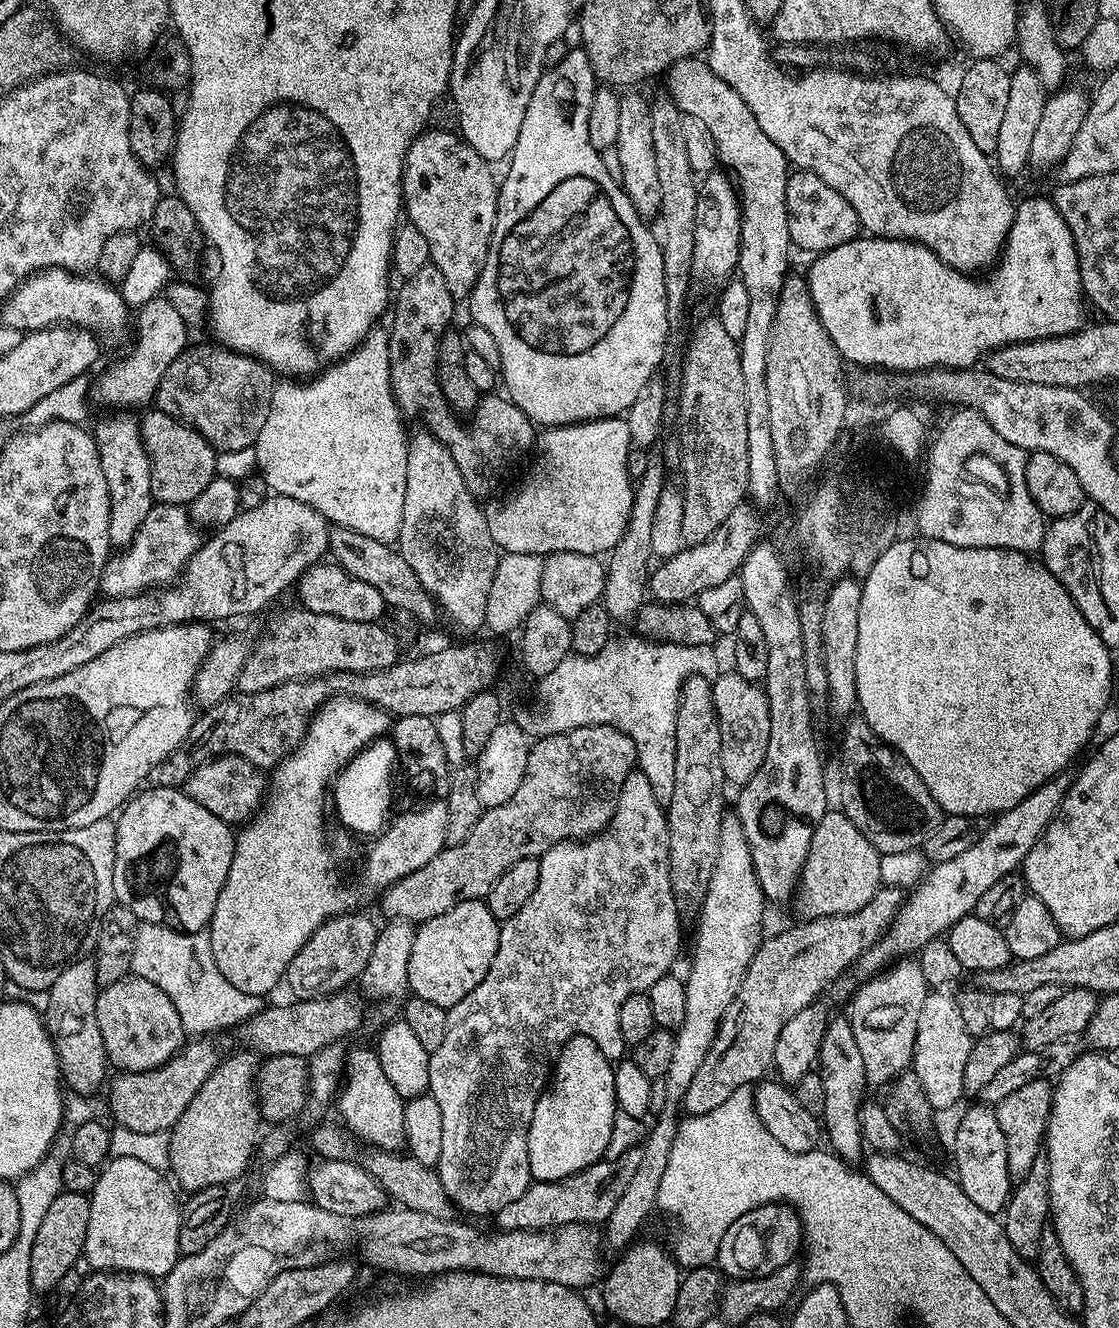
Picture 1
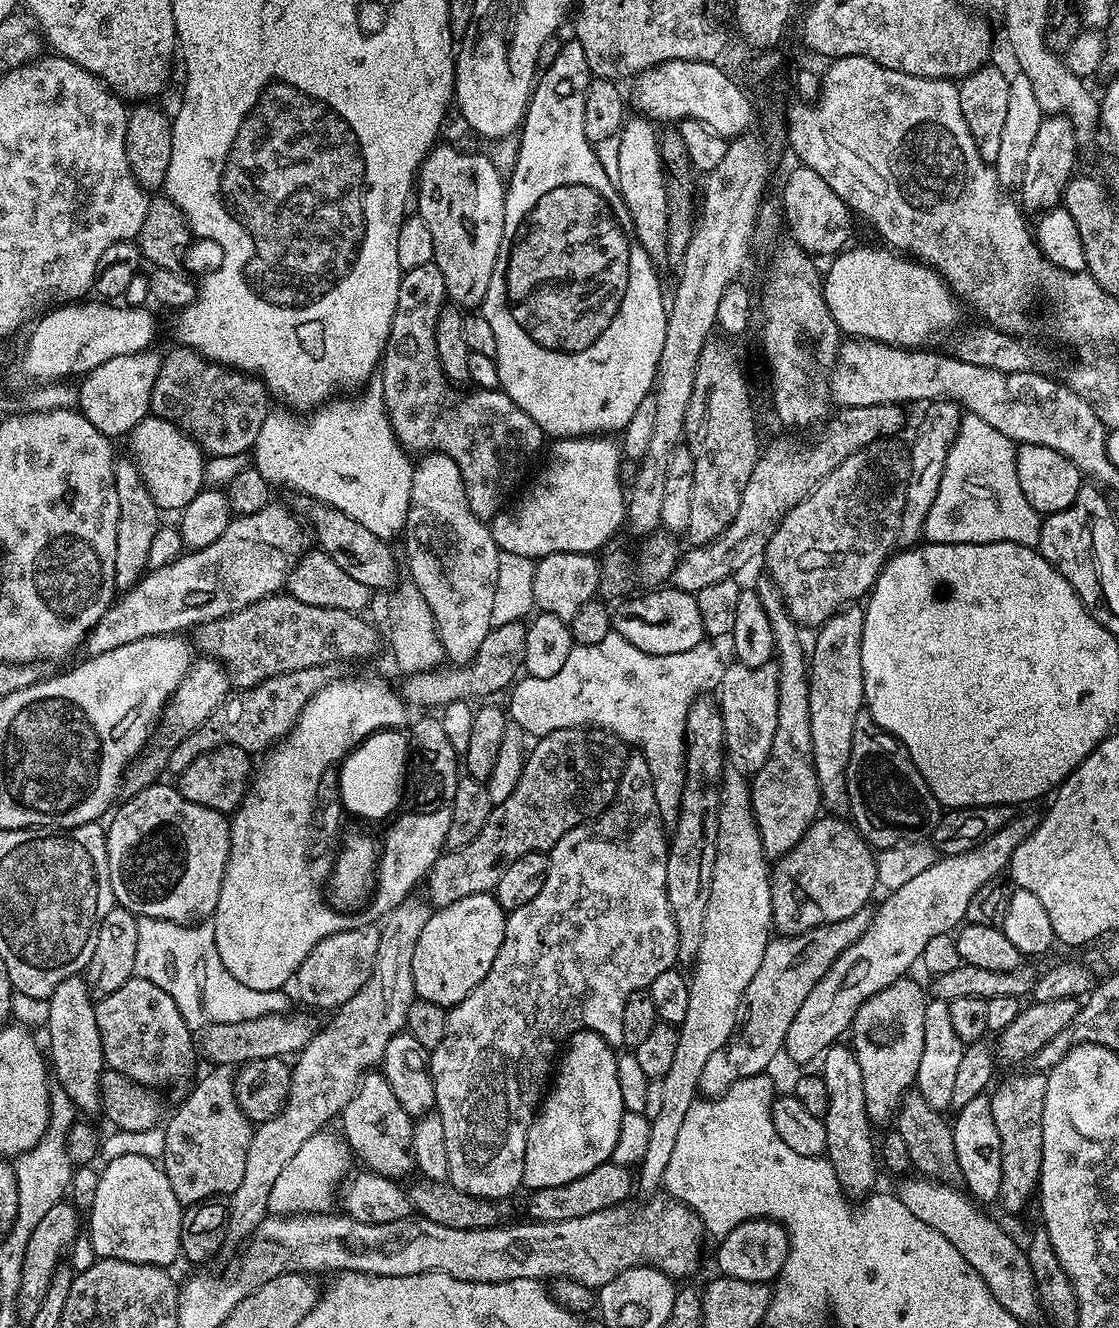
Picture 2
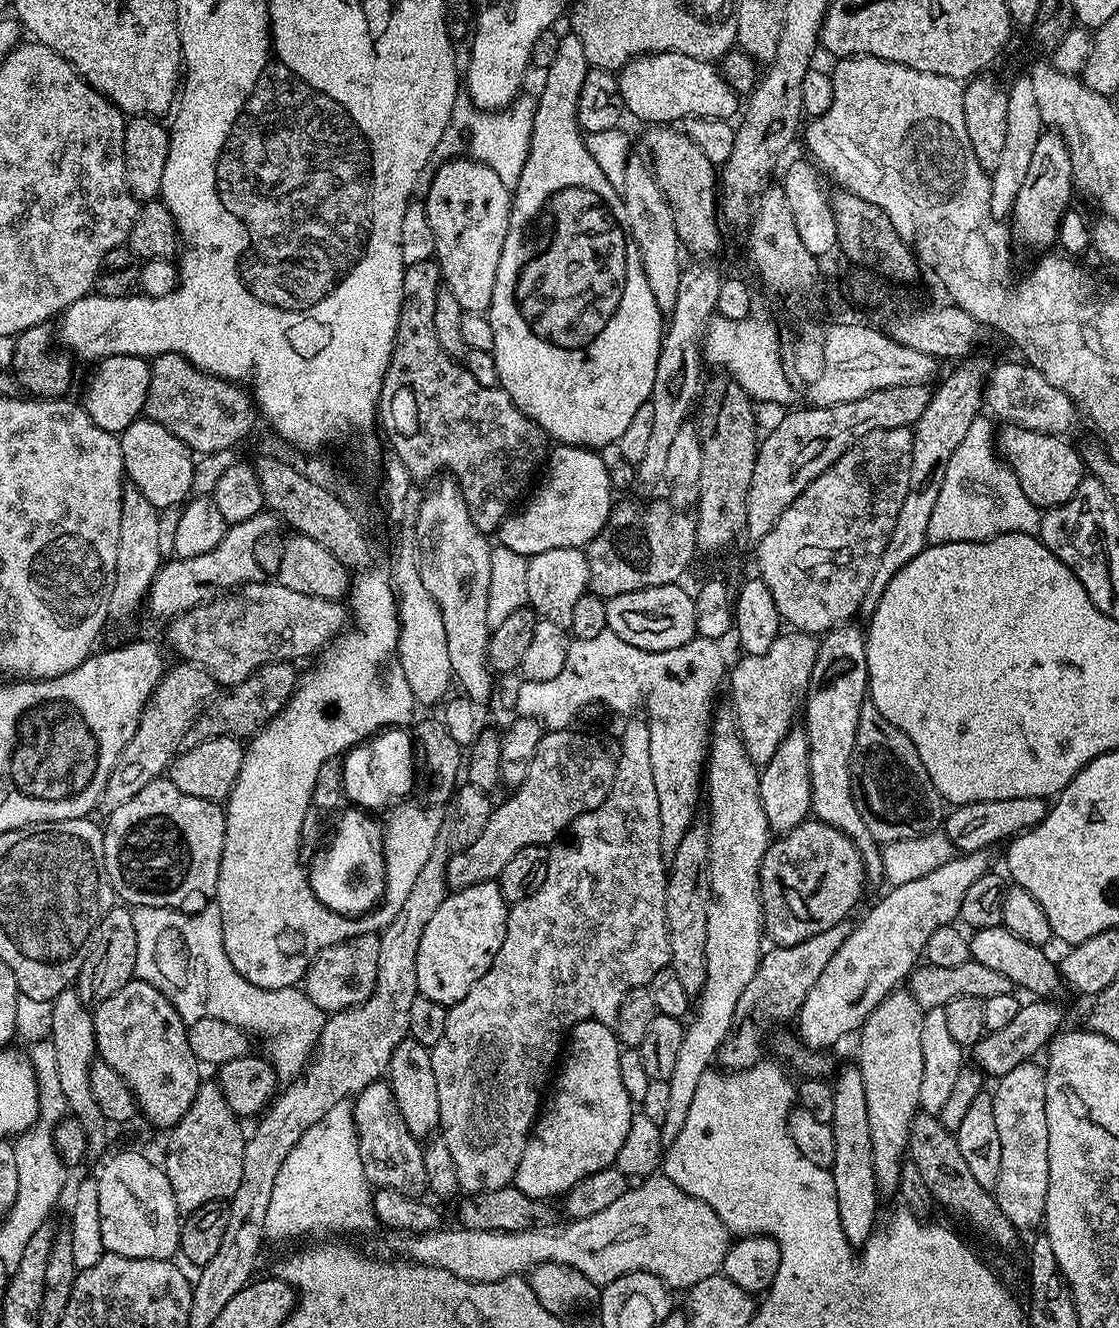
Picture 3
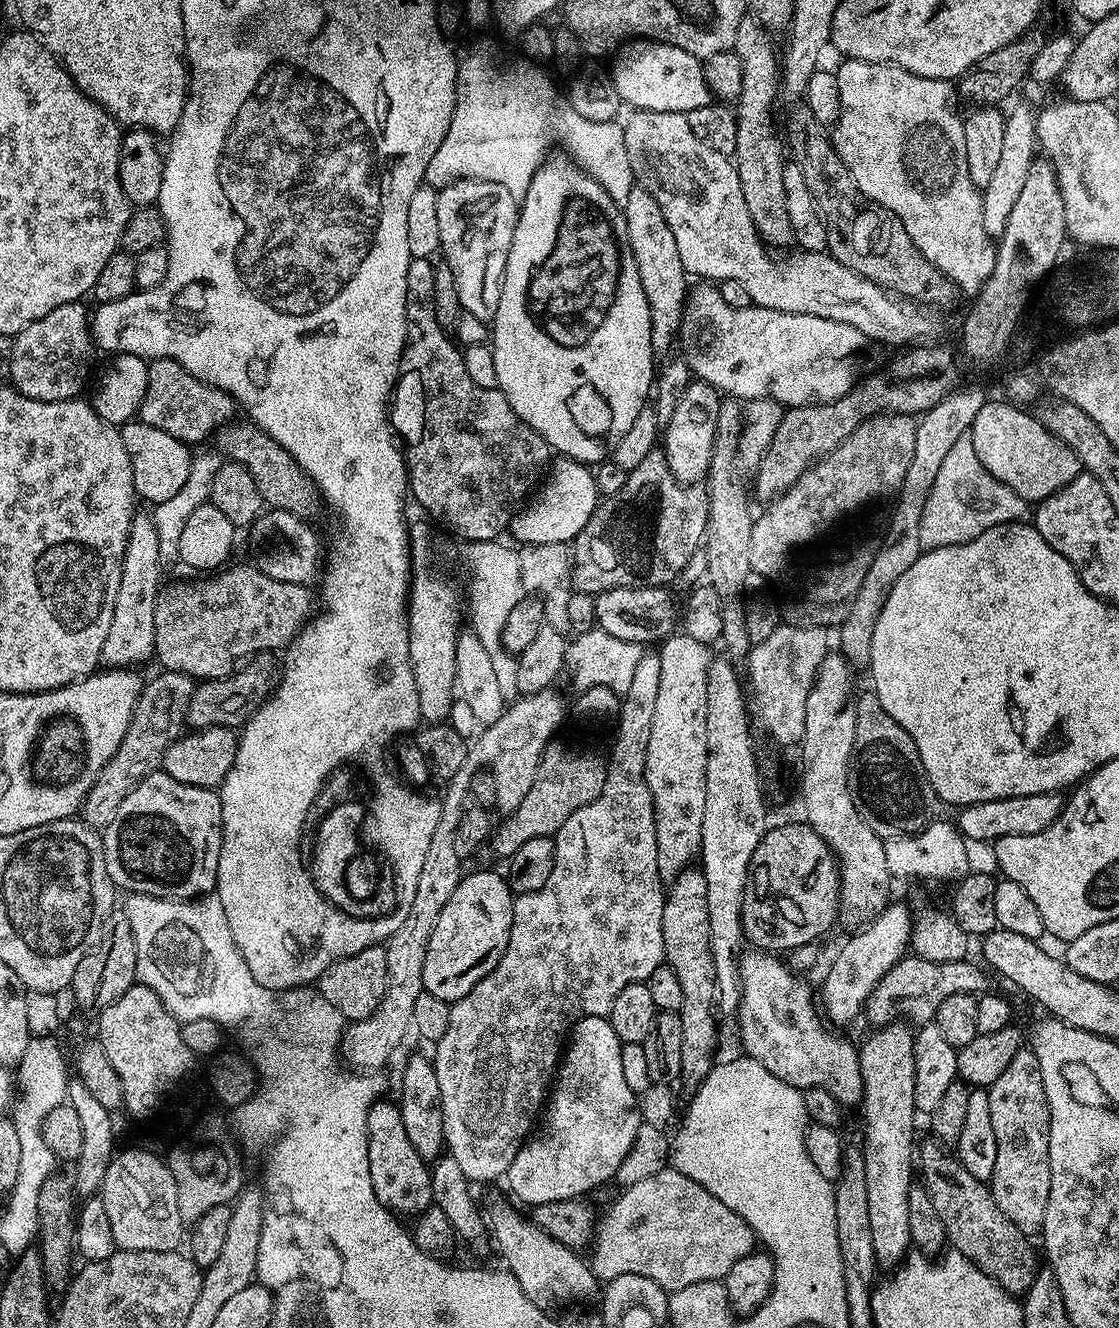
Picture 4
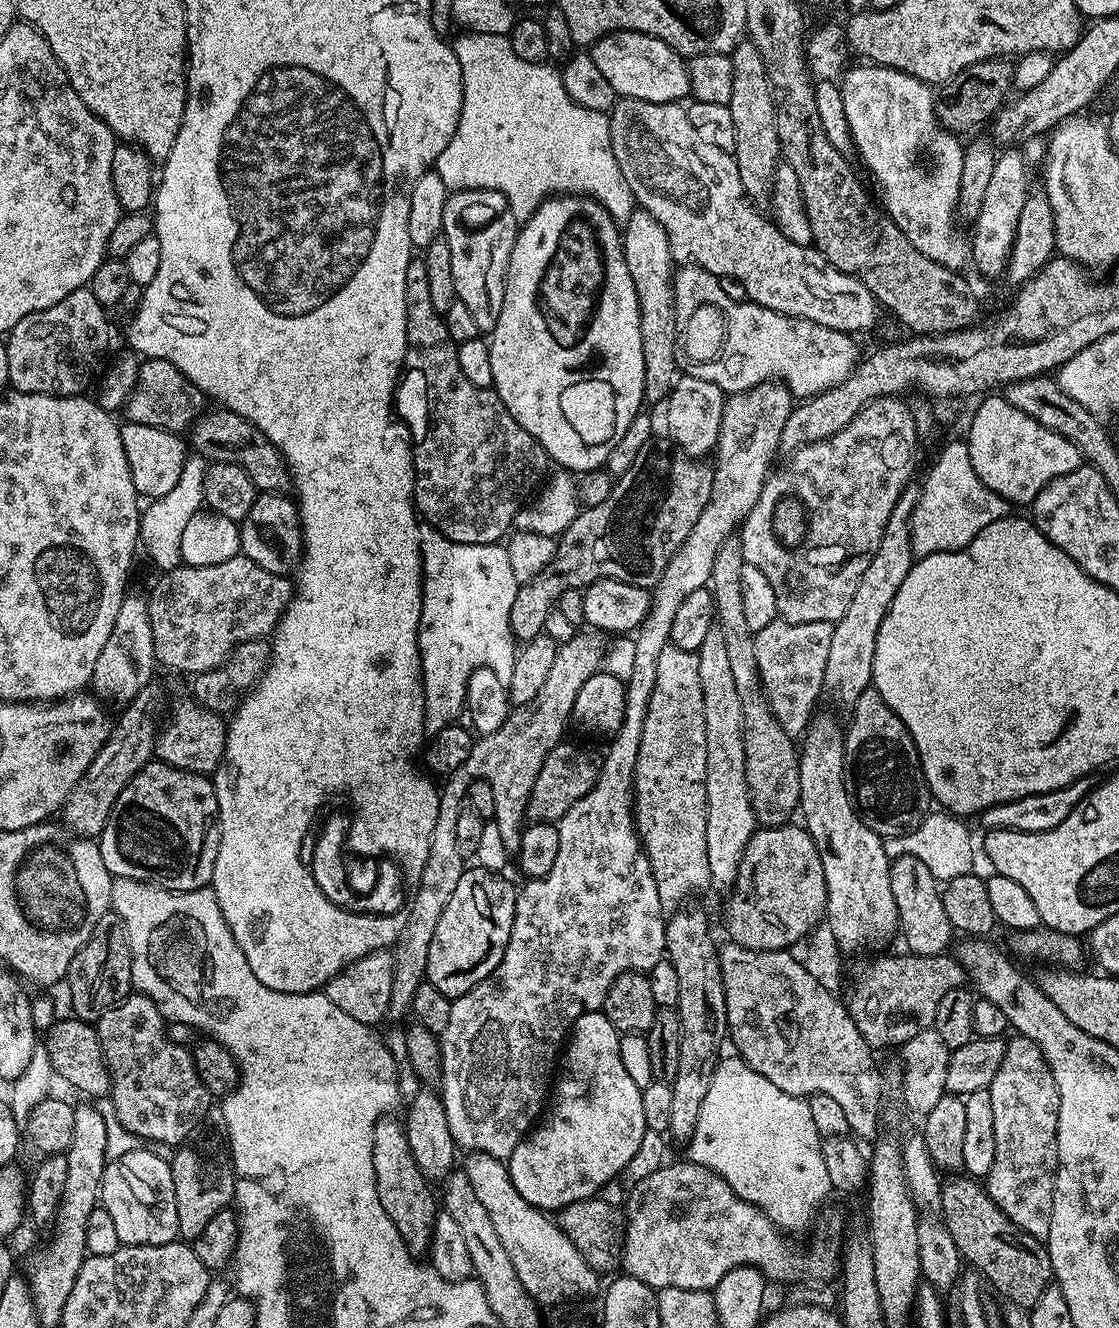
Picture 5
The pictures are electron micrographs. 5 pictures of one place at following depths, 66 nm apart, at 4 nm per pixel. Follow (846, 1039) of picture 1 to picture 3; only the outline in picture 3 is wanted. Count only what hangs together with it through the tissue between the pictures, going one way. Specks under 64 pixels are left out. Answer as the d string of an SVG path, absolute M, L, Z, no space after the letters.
M859 1067L844 1068L837 1074L832 1084L834 1090L834 1118L832 1133L834 1134L834 1162L831 1166L834 1182L834 1198L838 1202L838 1218L842 1232L853 1246L863 1246L872 1237L876 1221L876 1196L878 1189L874 1178L874 1154L870 1142L870 1118L866 1111L866 1086L862 1086L862 1074Z

